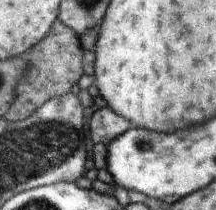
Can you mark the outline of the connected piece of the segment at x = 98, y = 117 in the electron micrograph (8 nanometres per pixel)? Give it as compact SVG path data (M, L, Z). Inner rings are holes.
M110 107L96 108L90 119L90 135L92 144L108 145L116 137L120 137L130 129L130 123L114 113Z

